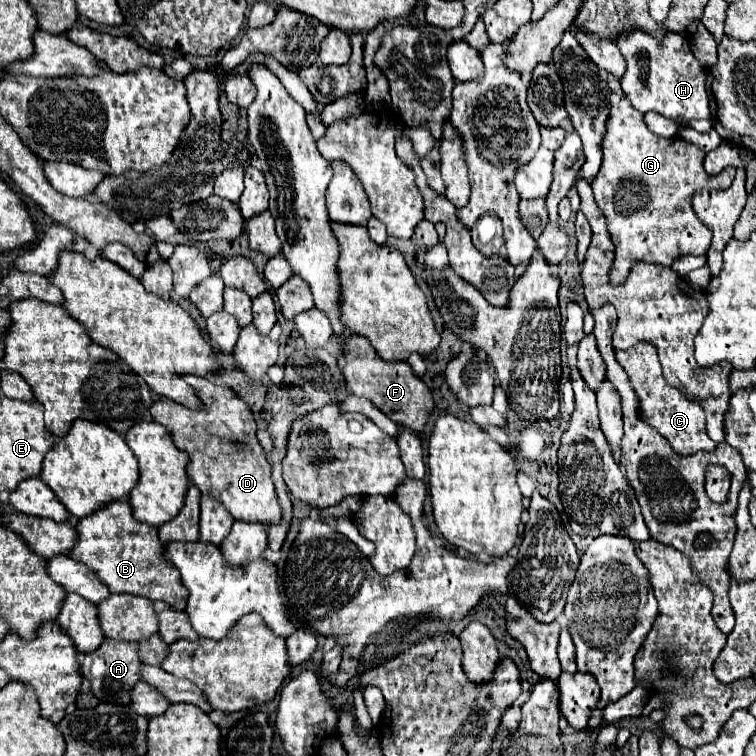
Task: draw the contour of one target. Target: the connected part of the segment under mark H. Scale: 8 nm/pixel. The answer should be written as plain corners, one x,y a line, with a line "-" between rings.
632,31
620,35
616,39
616,45
622,51
628,65
626,75
620,83
626,93
626,99
632,103
634,109
642,113
654,111
682,123
688,123
692,119
710,119
706,69
692,55
692,49
686,43
684,35
668,33
662,45
658,45
658,41
652,35
644,31

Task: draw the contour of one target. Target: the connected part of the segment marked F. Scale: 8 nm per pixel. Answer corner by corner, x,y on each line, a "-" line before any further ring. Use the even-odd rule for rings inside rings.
352,335
348,339
348,353
344,355
342,373
346,377
348,389
354,395
370,399
394,423
406,425
418,433
424,429
424,425
434,409
434,399
432,399
432,393
426,387
426,383
414,375
414,371
410,369
408,363
404,363
404,361
388,363
374,351
374,347
368,343
366,337

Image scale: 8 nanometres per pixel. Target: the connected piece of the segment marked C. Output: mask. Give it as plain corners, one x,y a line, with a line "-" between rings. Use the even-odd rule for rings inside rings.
638,343
632,349
616,351
618,363
630,377
632,387
640,399
640,411
648,425
652,425
678,455
694,455
696,451
714,451
716,443
706,435
704,427
704,409
696,401
688,401
676,387
668,385
662,377
662,367
656,355
656,347
650,343

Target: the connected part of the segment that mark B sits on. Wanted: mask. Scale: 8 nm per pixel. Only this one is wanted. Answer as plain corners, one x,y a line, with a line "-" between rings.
114,501
94,515
80,519
76,531
80,539
70,557
88,565
108,585
110,593
130,593
150,601
160,599
184,611
188,591
184,591
176,567
160,559
160,555
164,555
164,545
158,539
158,527
136,521
128,501

